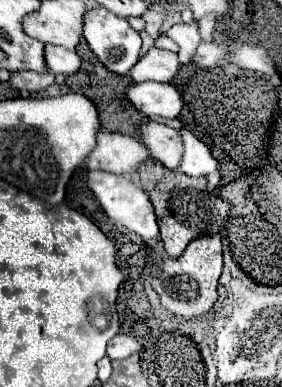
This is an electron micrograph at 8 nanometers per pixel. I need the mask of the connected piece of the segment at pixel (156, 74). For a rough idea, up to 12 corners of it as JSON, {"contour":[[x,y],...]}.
{"contour":[[150,48],[130,70],[134,82],[170,82],[180,62]]}

